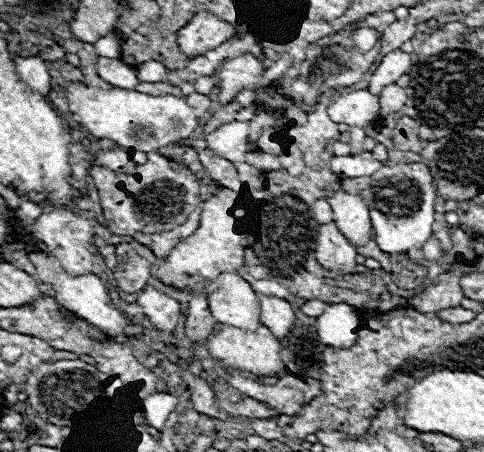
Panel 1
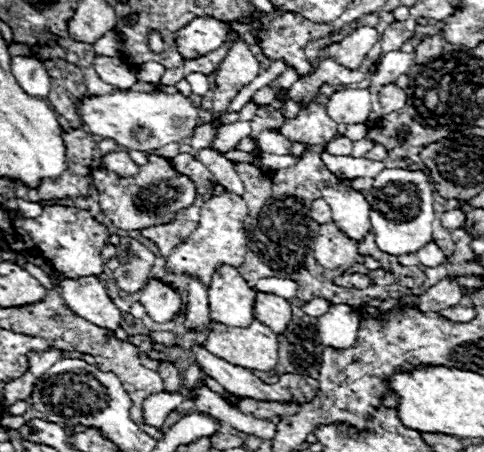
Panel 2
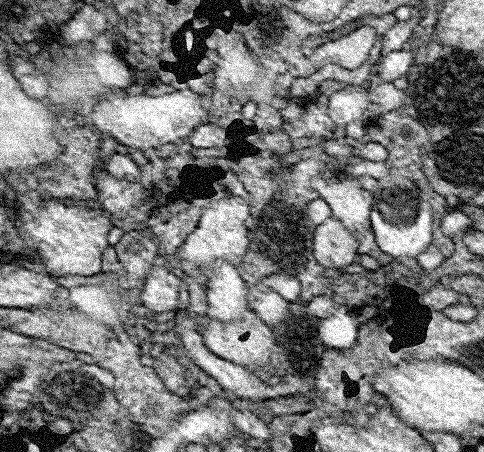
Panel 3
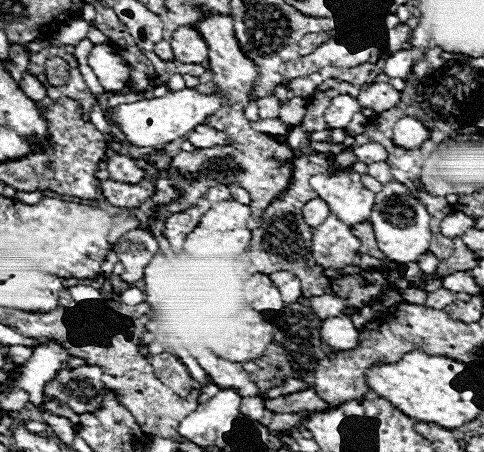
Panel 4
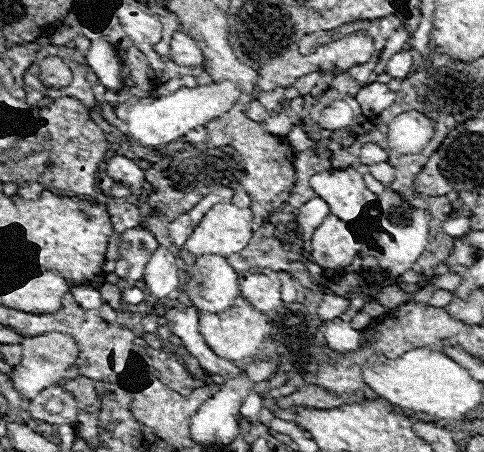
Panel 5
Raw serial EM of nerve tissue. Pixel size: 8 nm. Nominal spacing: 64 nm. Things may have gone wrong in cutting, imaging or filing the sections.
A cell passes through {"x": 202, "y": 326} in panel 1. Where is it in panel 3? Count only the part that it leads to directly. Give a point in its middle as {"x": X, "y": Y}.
{"x": 197, "y": 281}

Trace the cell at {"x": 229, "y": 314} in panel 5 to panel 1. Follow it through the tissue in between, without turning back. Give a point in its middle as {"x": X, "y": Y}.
{"x": 259, "y": 353}

